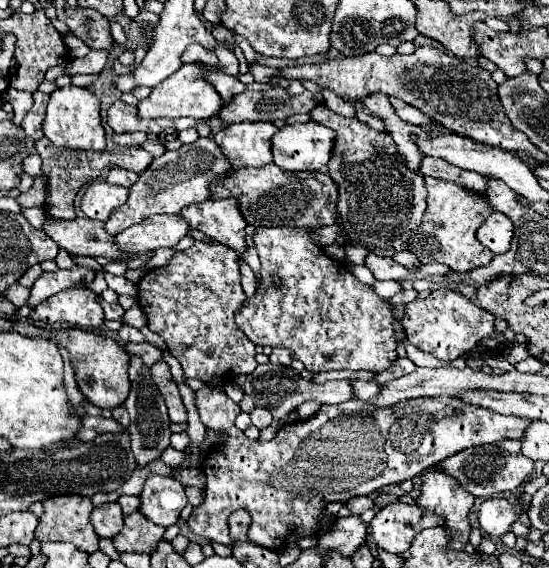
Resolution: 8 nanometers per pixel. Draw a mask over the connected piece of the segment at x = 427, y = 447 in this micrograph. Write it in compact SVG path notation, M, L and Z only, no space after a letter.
M211 387L197 391L197 409L201 423L207 429L225 433L225 439L223 443L211 447L201 461L203 473L207 477L205 501L193 509L187 521L189 527L193 533L209 541L231 545L227 513L233 513L241 507L251 515L249 537L257 545L271 549L281 547L281 539L285 539L285 533L291 525L295 525L301 535L315 533L315 525L319 525L319 517L323 517L323 505L327 501L349 501L349 497L371 495L385 485L413 479L423 469L433 467L435 463L459 453L461 449L497 443L499 439L519 439L523 435L523 429L529 425L529 421L523 421L519 417L501 415L477 405L467 405L459 397L423 397L401 401L391 407L377 407L361 399L353 399L343 405L321 405L321 409L309 419L287 423L271 441L261 441L245 437L245 433L235 427L235 417L241 413L241 409L223 391Z

